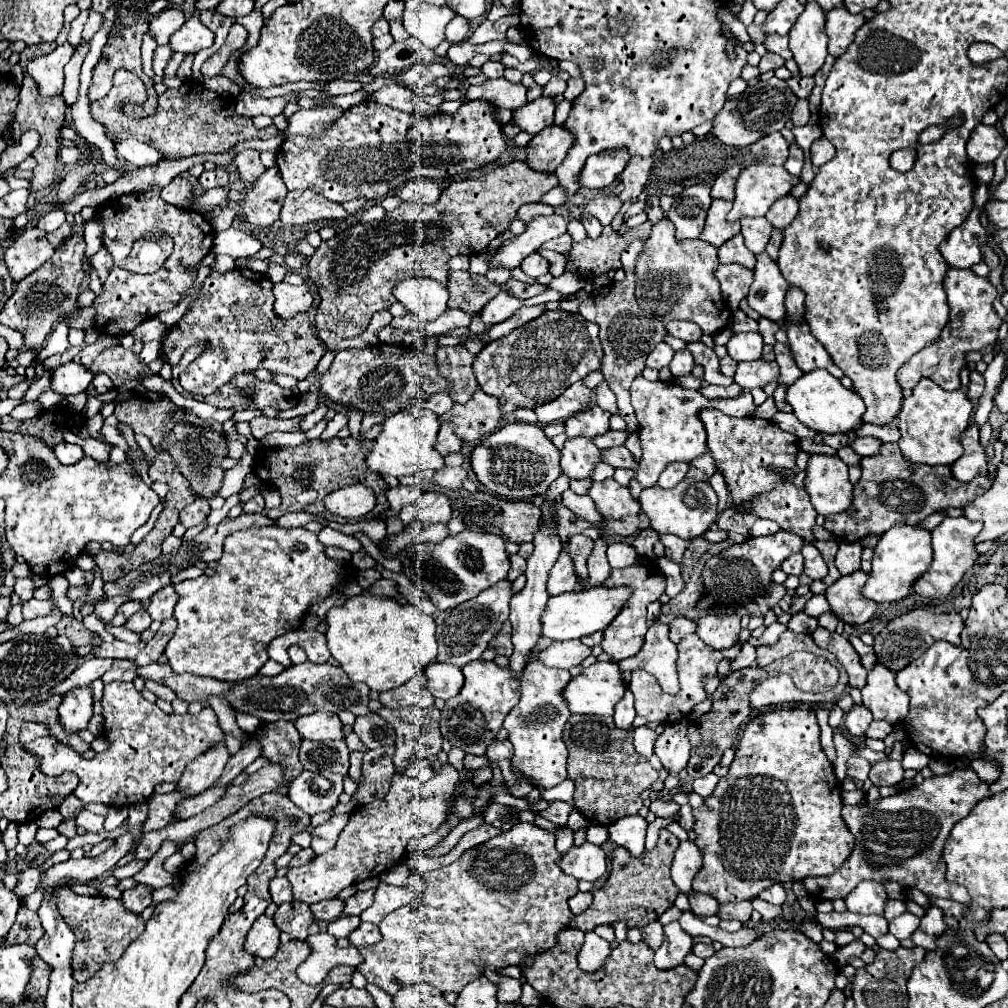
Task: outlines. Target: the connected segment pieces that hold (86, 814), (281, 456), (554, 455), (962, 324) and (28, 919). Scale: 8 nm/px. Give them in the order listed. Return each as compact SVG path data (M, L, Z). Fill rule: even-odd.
M83 809L75 819L76 825L83 827L89 832L100 832L103 830L105 818L89 810Z
M331 438L331 440L305 440L299 446L277 446L277 448L261 448L255 456L255 474L265 482L275 486L281 492L281 506L271 510L271 518L279 518L287 512L311 512L319 514L323 512L323 506L319 504L325 494L339 490L347 484L365 484L369 486L377 496L377 506L369 514L369 518L375 518L389 510L389 502L385 498L387 484L385 480L371 472L365 464L365 456L369 452L369 442L359 442L357 438Z
M523 422L503 426L475 446L471 452L471 468L487 490L503 496L505 500L527 500L545 494L549 484L561 474L559 450L545 436L543 428Z
M949 268L947 276L943 280L943 288L947 292L947 304L949 304L949 322L939 334L939 338L923 348L919 354L911 356L899 372L897 372L897 382L903 390L911 390L921 378L931 378L945 390L957 390L961 388L959 380L959 370L965 366L965 354L967 352L979 352L987 346L993 346L997 340L999 326L1003 320L993 308L993 302L997 298L997 290L989 282L989 278L977 276L971 268Z
M21 904L19 912L17 912L17 920L11 926L11 930L5 934L1 946L7 946L7 944L37 944L37 940L43 934L45 934L45 930L39 922L37 912L31 912L29 908L25 908Z

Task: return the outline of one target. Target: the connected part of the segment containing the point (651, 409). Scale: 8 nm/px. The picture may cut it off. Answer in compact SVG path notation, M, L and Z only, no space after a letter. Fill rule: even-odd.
M637 376L631 384L631 404L635 408L637 420L639 420L639 442L641 442L641 462L639 462L639 484L651 486L657 484L659 474L663 472L667 462L675 462L675 460L683 460L683 462L691 462L693 458L701 456L703 452L707 452L707 434L705 434L705 426L699 418L699 412L703 408L715 408L725 414L743 418L754 413L756 405L753 404L753 396L741 394L739 398L715 398L709 400L705 398L699 390L687 390L681 388L675 382L649 382L643 376Z

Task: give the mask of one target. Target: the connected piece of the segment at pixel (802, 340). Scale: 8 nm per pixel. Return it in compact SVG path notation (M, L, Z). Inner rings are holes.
M789 322L787 338L789 338L787 344L793 352L793 358L803 372L811 372L815 368L825 368L829 374L841 379L843 372L835 366L835 362L831 360L829 352L823 348L823 344L819 340L815 340L815 336L809 332L809 326L805 322L803 324Z

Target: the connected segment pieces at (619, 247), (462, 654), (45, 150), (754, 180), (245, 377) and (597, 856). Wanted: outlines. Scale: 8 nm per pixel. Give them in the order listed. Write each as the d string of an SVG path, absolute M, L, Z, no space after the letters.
M645 222L637 228L627 230L625 234L619 234L611 226L605 226L603 234L597 240L585 238L571 246L571 250L565 254L569 258L565 270L577 274L583 280L603 276L609 270L619 270L621 252L625 252L633 240L645 240L645 236L651 232L649 226L651 224Z
M505 578L505 580L497 582L495 586L483 590L479 596L459 604L457 608L439 612L439 616L435 618L435 622L437 622L437 644L439 644L437 662L449 662L449 664L463 668L465 664L477 660L483 654L483 650L489 646L493 636L501 630L503 622L509 618L511 596L513 596L511 582Z
M39 44L39 46L27 46L23 52L21 52L21 60L19 60L19 66L23 68L23 84L21 84L21 100L19 100L19 106L17 106L17 112L15 112L15 118L13 118L13 124L11 124L11 140L19 140L19 136L31 128L35 128L39 134L41 134L41 142L39 146L33 150L33 158L37 160L37 166L33 168L33 176L29 178L31 186L29 186L29 192L41 192L45 190L47 186L53 184L53 176L55 176L55 164L57 164L57 158L59 158L59 130L65 122L65 112L67 112L67 104L63 100L63 96L55 96L55 98L47 98L43 100L43 96L39 96L37 88L35 88L35 80L27 74L27 64L35 58L35 56L41 56L41 54L47 54L45 52L47 46Z
M749 164L741 170L735 182L735 200L729 220L743 216L765 216L773 202L791 192L799 178L791 176L783 166Z
M241 372L233 376L227 384L223 384L217 392L209 396L191 395L195 400L209 402L217 408L231 408L231 410L263 410L273 406L275 410L293 408L301 392L295 388L281 388L273 382L261 382L251 372Z
M585 842L565 852L559 860L559 868L577 880L597 882L607 872L607 858L599 846Z

